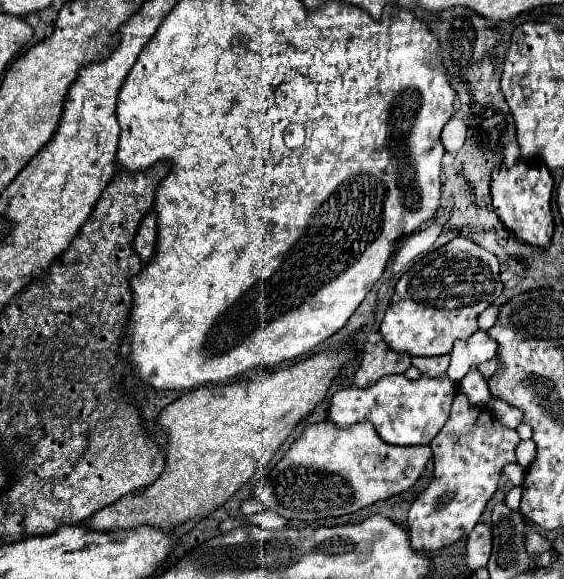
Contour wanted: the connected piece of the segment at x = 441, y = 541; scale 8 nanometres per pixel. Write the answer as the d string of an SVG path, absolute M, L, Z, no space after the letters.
M463 395L453 399L449 421L431 443L435 457L433 481L415 499L407 515L411 547L415 551L437 551L467 537L477 525L487 501L497 489L503 465L515 461L515 447L521 441L515 429L501 427L491 413L471 407Z

